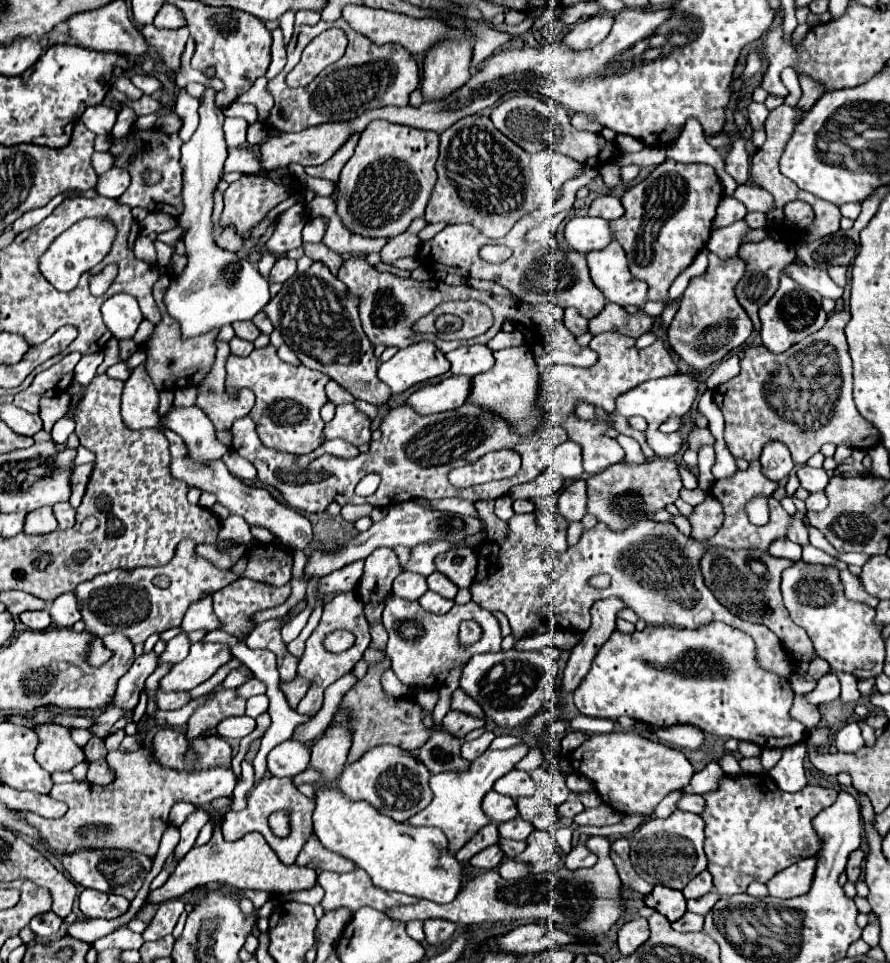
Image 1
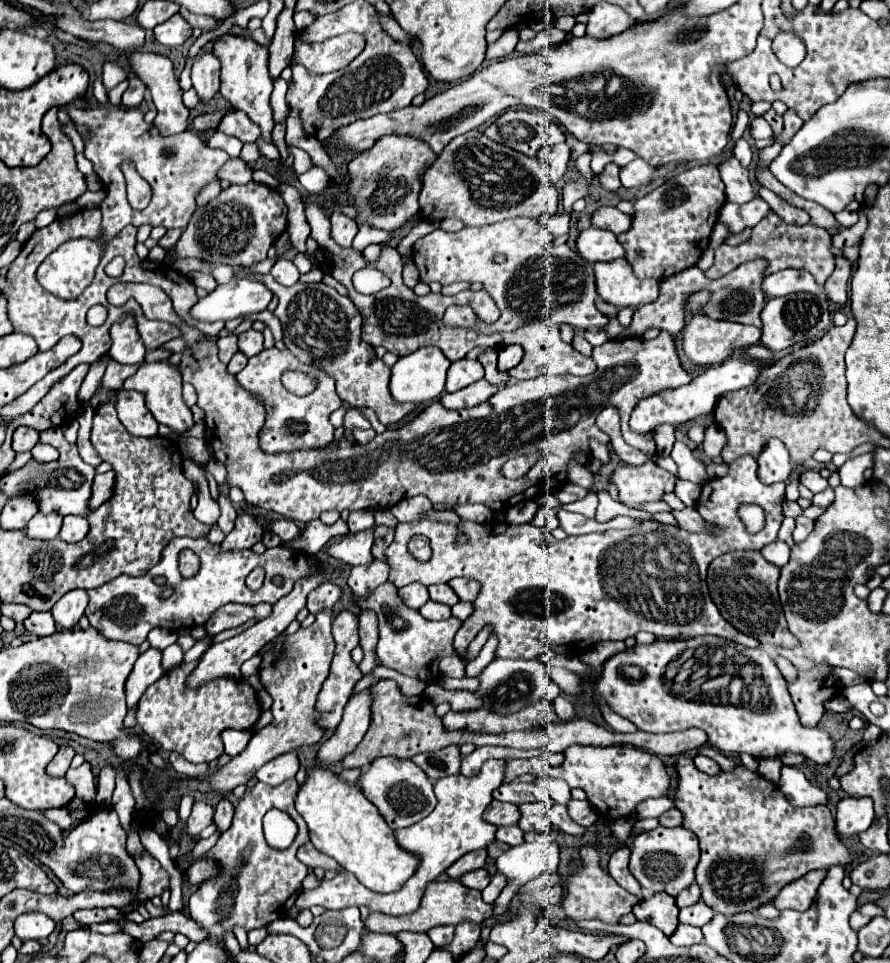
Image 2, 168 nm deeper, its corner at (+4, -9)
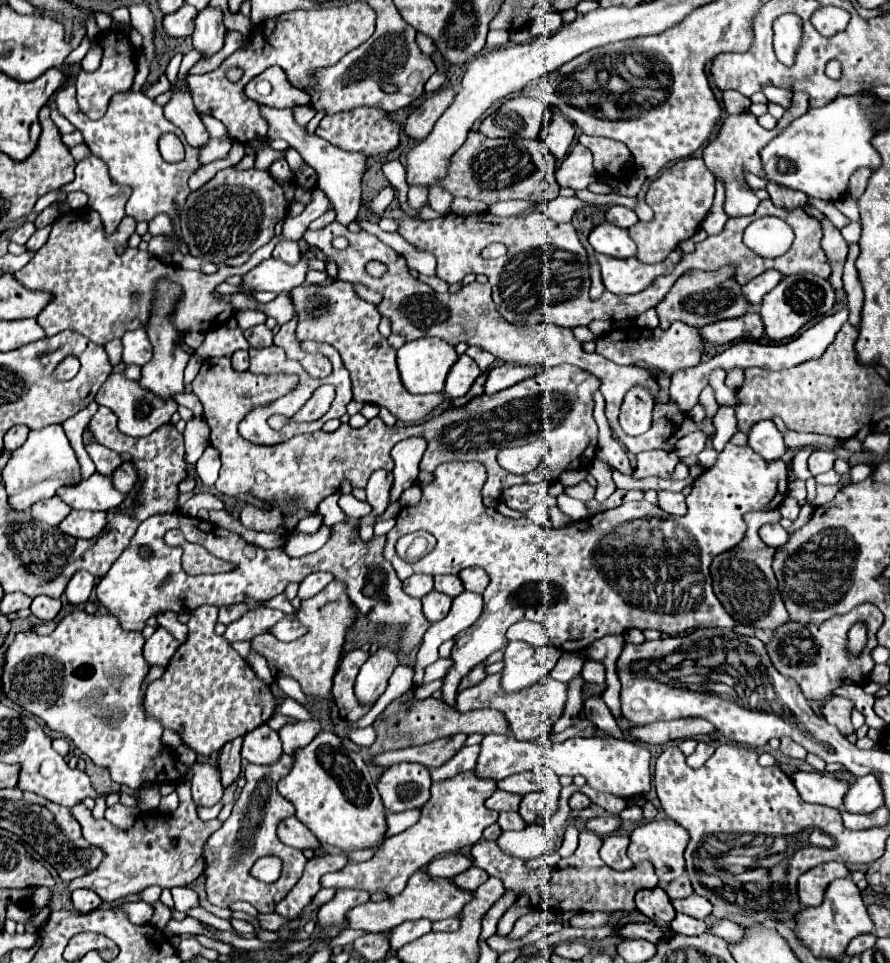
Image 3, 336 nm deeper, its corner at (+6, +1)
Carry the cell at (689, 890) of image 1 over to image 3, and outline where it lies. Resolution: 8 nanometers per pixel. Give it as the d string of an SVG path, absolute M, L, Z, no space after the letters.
M682 876L682 878L676 878L674 882L666 884L666 892L668 892L668 896L674 900L674 898L686 898L686 896L690 896L694 890L692 890L690 880L688 880L686 876Z

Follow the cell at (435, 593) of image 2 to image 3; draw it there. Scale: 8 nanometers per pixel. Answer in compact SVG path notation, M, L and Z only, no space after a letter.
M434 576L434 590L454 598L464 590L464 586L458 576Z

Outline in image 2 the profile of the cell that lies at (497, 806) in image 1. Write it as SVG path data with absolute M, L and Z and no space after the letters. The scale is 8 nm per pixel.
M492 800L490 806L484 812L484 820L494 824L494 826L510 826L510 824L518 824L520 820L520 810L516 804L506 804L506 802L498 802Z

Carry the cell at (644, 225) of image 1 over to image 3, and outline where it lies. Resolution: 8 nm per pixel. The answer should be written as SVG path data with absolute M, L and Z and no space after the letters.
M686 158L666 168L660 178L650 182L648 192L644 196L646 204L654 210L654 218L650 222L638 222L628 228L630 238L638 246L636 258L644 264L662 262L680 242L692 238L698 230L706 214L710 212L714 198L714 174L706 168L702 158Z

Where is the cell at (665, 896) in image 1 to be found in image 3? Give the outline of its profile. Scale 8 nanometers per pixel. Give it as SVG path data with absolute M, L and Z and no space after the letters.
M656 886L652 890L640 890L636 894L636 908L642 914L646 914L650 920L660 922L660 924L668 924L676 916L676 910L674 910L666 890L660 886Z

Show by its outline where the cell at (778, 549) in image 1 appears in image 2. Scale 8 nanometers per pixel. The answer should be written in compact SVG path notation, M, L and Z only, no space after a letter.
M774 540L772 544L764 546L760 552L762 552L762 556L764 556L768 562L772 562L772 564L776 564L776 566L784 566L784 564L790 560L790 548L788 548L788 544L782 542L782 540Z

